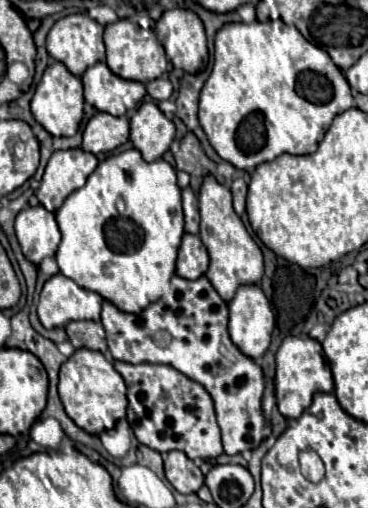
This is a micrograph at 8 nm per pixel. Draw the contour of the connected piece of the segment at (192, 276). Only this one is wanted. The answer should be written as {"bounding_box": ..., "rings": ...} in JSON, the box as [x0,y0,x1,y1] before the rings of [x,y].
{"bounding_box":[177,234,209,280],"rings":[[[185,234],[177,258],[177,274],[187,280],[197,280],[207,272],[207,266],[209,266],[209,256],[199,236]]]}

